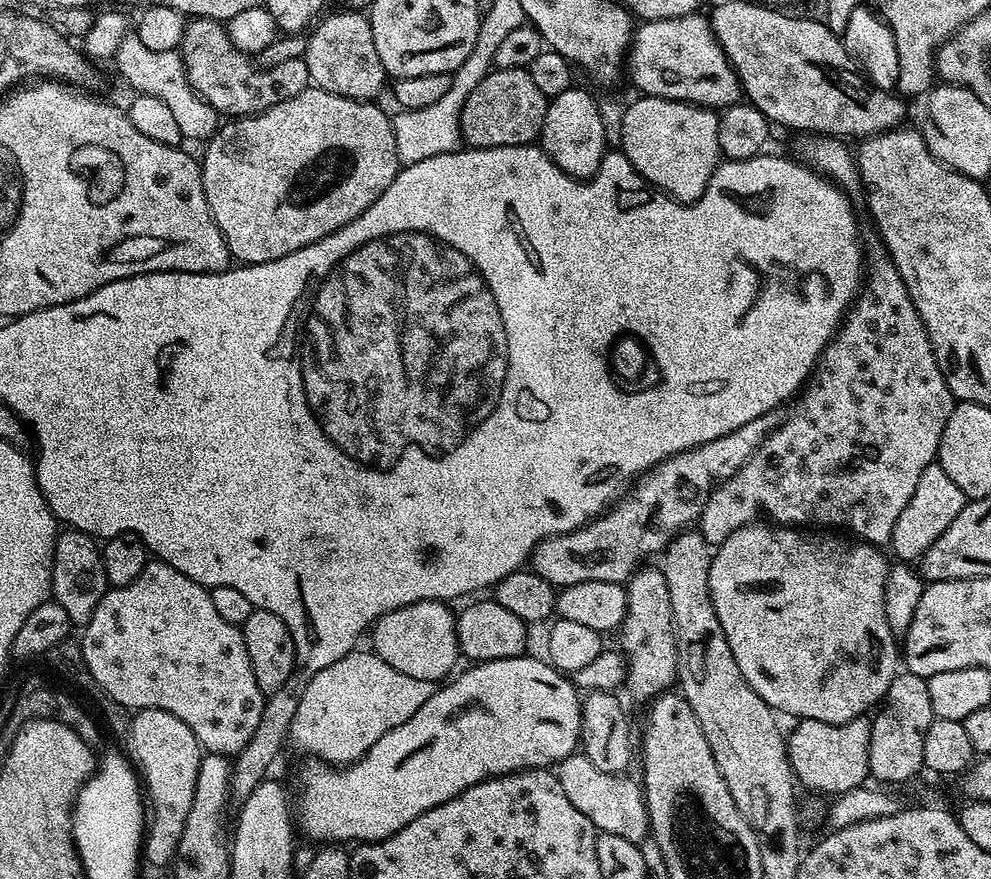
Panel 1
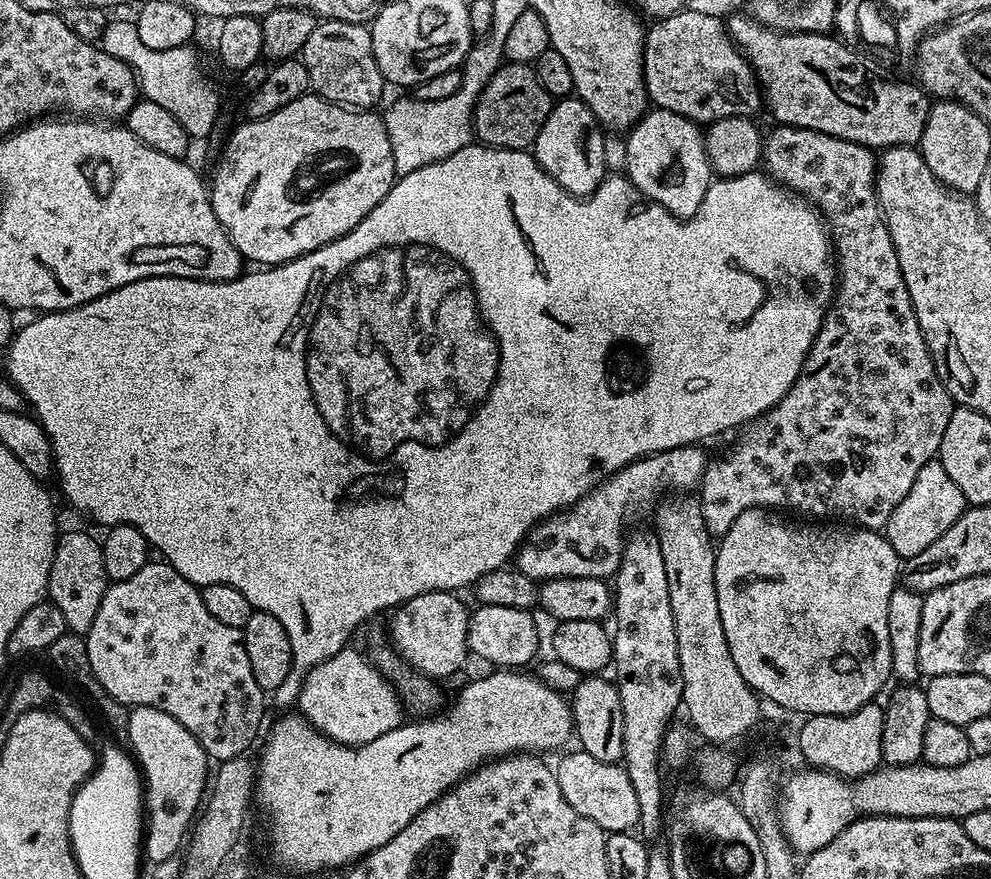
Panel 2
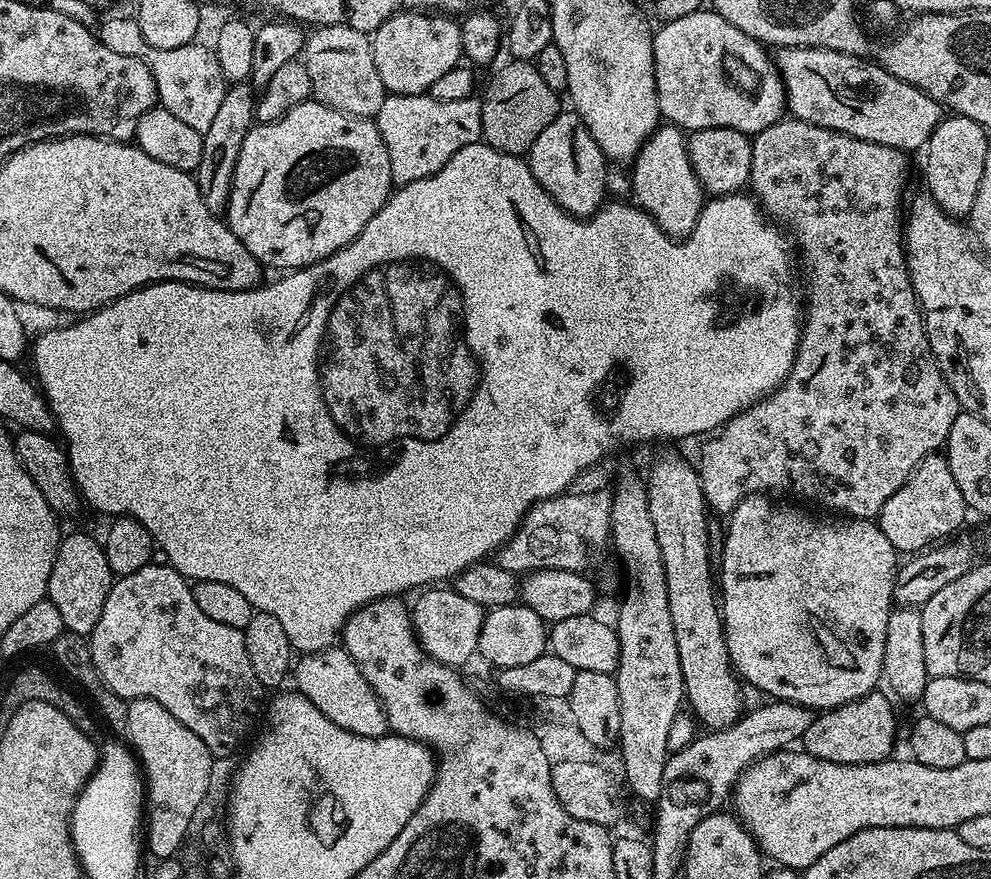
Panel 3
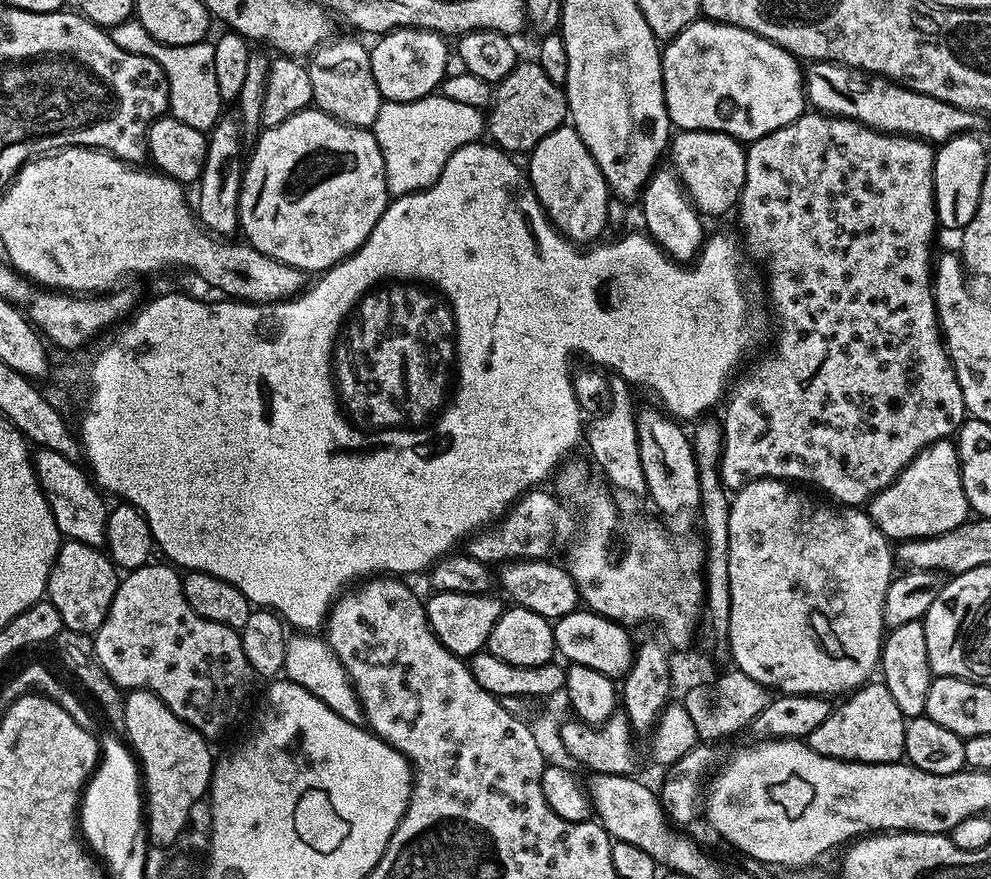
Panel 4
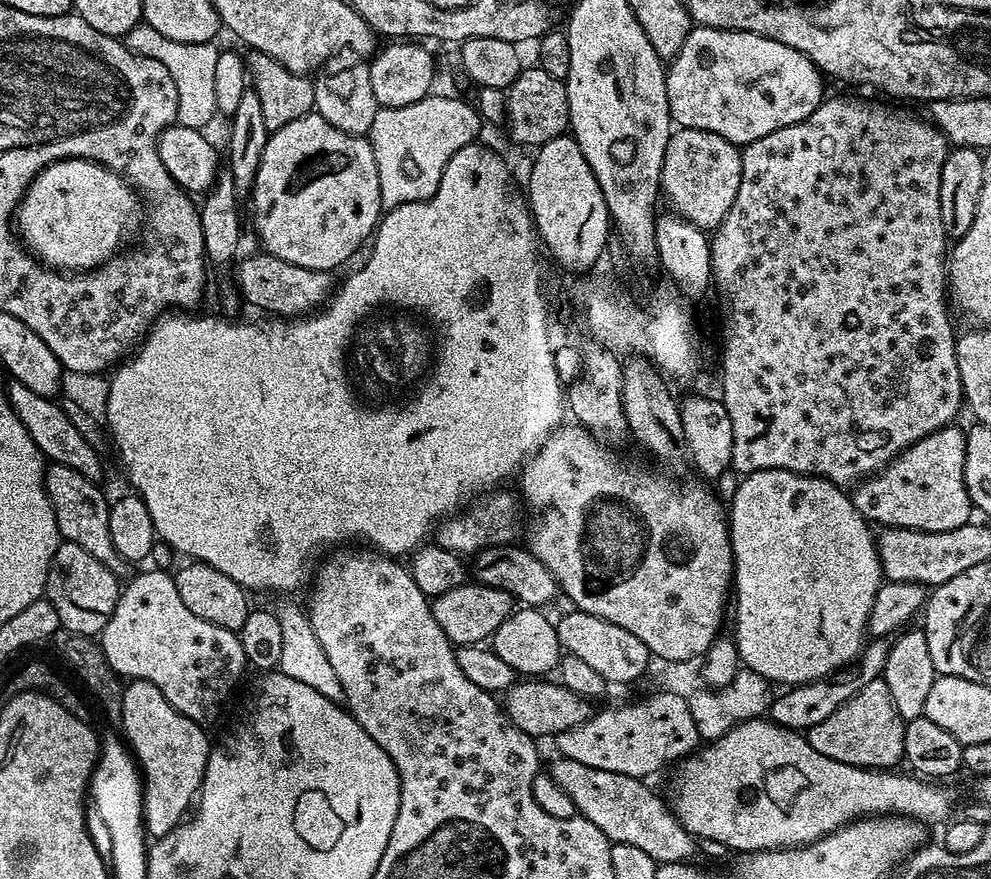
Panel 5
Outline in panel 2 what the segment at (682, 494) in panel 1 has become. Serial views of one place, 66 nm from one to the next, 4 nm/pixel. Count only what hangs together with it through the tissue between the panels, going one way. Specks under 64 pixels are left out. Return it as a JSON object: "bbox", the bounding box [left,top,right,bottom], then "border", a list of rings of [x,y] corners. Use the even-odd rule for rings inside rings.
{"bbox":[516,444,710,582],"border":[[[687,444],[644,456],[597,484],[571,508],[541,520],[528,531],[527,538],[516,551],[516,571],[537,582],[562,578],[607,581],[614,577],[622,562],[622,550],[626,543],[624,527],[628,524],[628,516],[635,512],[651,513],[663,492],[688,494],[691,488],[692,491],[699,489],[700,479],[710,463],[710,456],[702,449],[695,444]]]}

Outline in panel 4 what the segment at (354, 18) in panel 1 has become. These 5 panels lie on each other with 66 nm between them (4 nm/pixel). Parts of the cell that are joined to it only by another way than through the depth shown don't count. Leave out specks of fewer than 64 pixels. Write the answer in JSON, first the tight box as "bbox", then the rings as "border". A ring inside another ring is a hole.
{"bbox":[307,35,382,129],"border":[[[355,35],[339,36],[321,44],[307,57],[312,104],[321,112],[338,118],[343,124],[371,129],[382,103],[378,82],[374,82],[374,70],[370,66],[371,51],[366,44],[364,48],[362,41],[355,40],[360,39]]]}

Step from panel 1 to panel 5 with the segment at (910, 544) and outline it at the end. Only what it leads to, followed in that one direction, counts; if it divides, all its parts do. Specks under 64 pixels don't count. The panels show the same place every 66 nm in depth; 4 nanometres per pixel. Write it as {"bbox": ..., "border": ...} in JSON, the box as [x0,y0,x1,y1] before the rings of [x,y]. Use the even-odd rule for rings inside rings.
{"bbox":[851,427,973,532],"border":[[[962,427],[939,428],[934,434],[914,442],[895,460],[889,460],[885,468],[861,480],[851,493],[852,501],[864,519],[884,528],[913,528],[923,532],[945,532],[961,528],[973,519],[972,499],[966,490],[964,467],[966,466],[966,432]]]}

